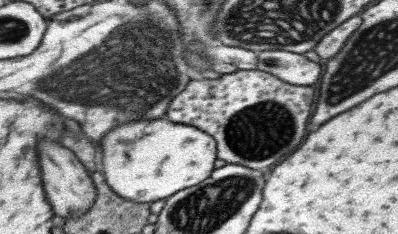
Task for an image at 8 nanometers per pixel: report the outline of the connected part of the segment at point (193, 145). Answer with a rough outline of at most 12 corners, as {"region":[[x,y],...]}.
{"region":[[165,116],[100,138],[97,178],[133,202],[196,186],[216,142]]}

